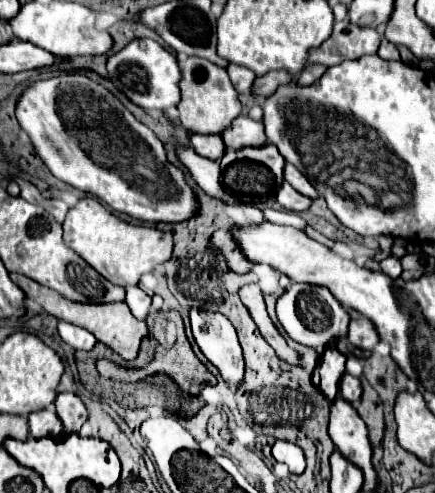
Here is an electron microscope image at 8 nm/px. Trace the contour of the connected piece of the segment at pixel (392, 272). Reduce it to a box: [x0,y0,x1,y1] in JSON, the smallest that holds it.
[381,257,403,279]

